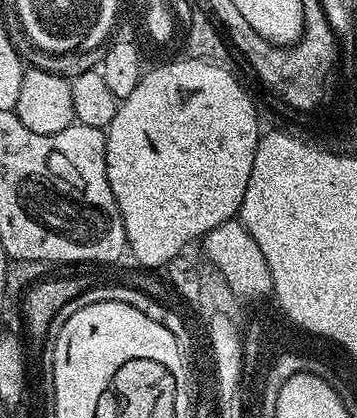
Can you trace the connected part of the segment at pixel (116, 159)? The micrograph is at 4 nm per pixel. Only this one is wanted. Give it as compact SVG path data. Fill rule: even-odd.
M200 58L185 60L185 64L164 61L164 66L152 65L149 76L141 78L133 92L125 96L116 105L113 120L105 127L107 136L107 175L113 188L113 196L117 200L117 208L121 208L121 220L125 224L125 236L132 254L143 266L166 267L174 257L182 255L186 246L196 238L202 239L213 228L232 221L238 215L241 204L245 200L245 188L249 188L249 172L253 172L253 156L257 152L257 144L261 137L259 130L259 114L255 111L255 102L247 95L247 90L234 77L232 71L214 66L211 62L202 62Z

